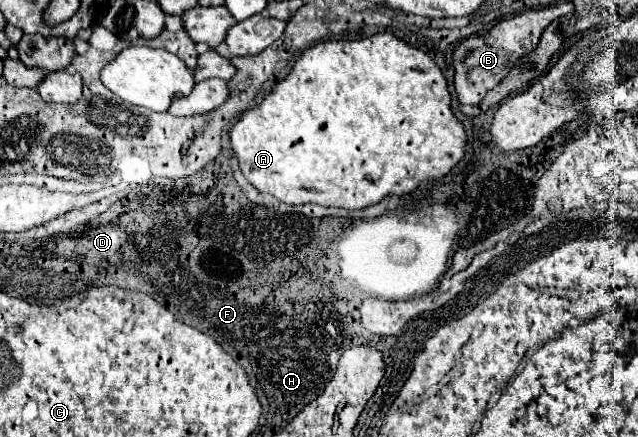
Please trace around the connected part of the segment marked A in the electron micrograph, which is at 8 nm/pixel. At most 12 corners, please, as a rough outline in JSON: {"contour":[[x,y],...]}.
{"contour":[[321,42],[231,128],[287,204],[361,210],[451,172],[433,58]]}

